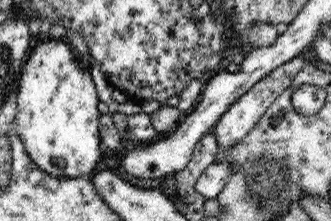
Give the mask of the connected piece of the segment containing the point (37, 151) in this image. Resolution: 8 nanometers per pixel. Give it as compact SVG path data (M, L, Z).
M53 37L37 39L21 69L17 91L16 123L18 136L29 157L41 170L57 177L87 178L100 161L103 145L100 137L99 96L90 69L75 57L73 49Z

